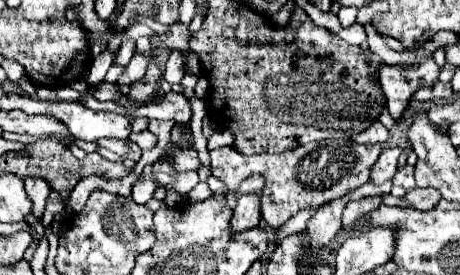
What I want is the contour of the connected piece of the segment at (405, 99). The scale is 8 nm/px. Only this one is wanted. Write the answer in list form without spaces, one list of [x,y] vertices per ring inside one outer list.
[[[421,59],[417,65],[407,67],[383,65],[379,71],[387,109],[397,123],[403,121],[413,93],[421,87],[433,87],[439,79],[439,67],[433,59]]]

